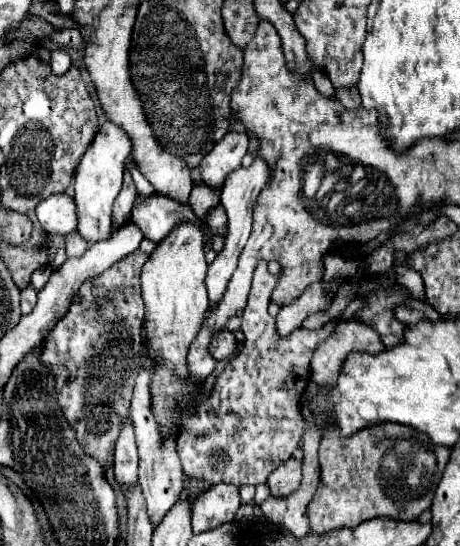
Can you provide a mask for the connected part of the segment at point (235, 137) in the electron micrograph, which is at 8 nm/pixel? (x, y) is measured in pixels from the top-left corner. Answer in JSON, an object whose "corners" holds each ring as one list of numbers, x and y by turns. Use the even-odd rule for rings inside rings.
{"corners":[[228,132,200,162,200,178,210,188,220,188,226,176,240,168,248,152,248,136,244,132]]}

